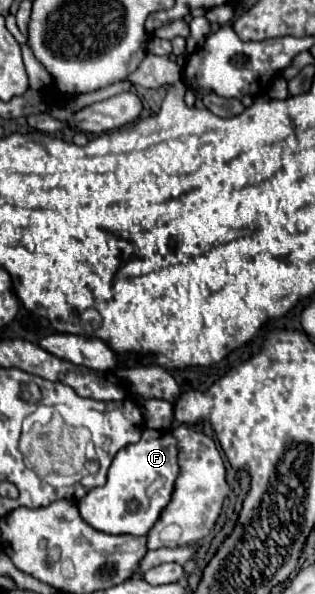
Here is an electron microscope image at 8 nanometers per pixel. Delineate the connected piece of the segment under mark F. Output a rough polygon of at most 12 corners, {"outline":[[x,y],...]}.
{"outline":[[145,429],[81,501],[95,529],[147,535],[171,501],[179,447]]}

